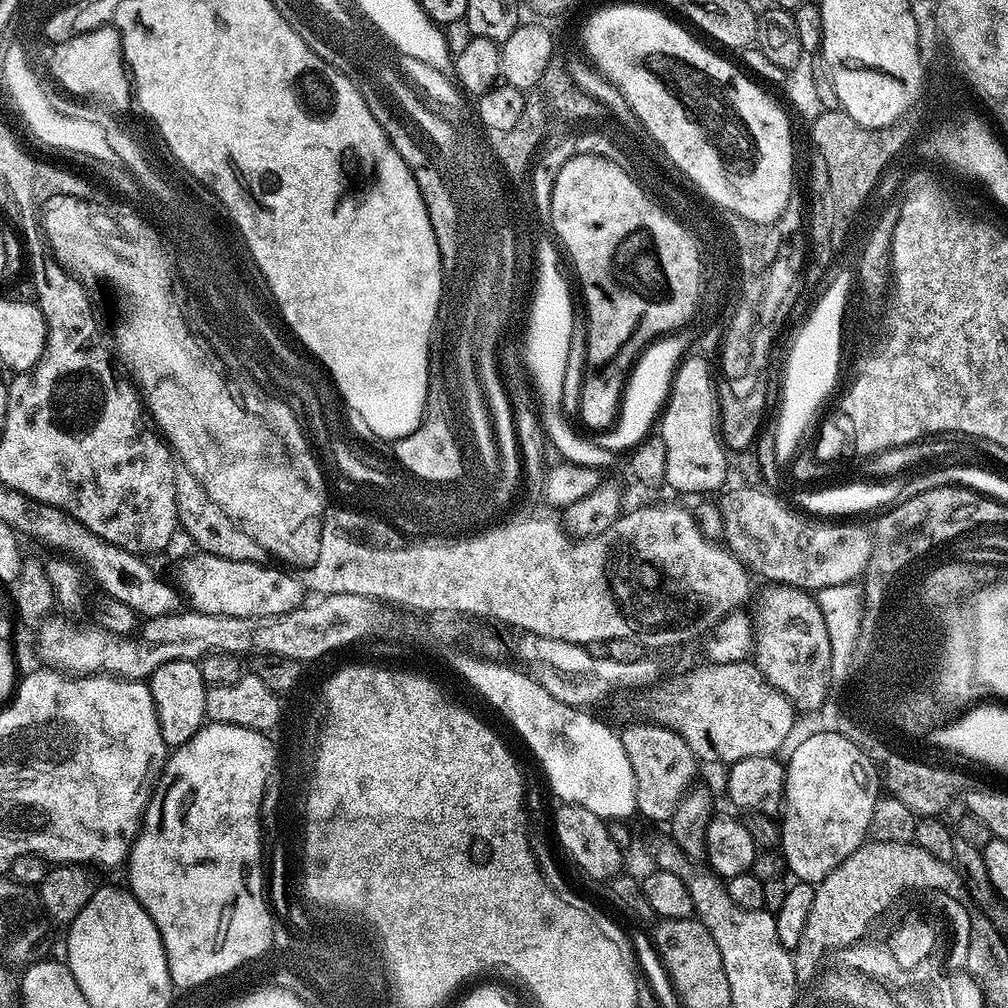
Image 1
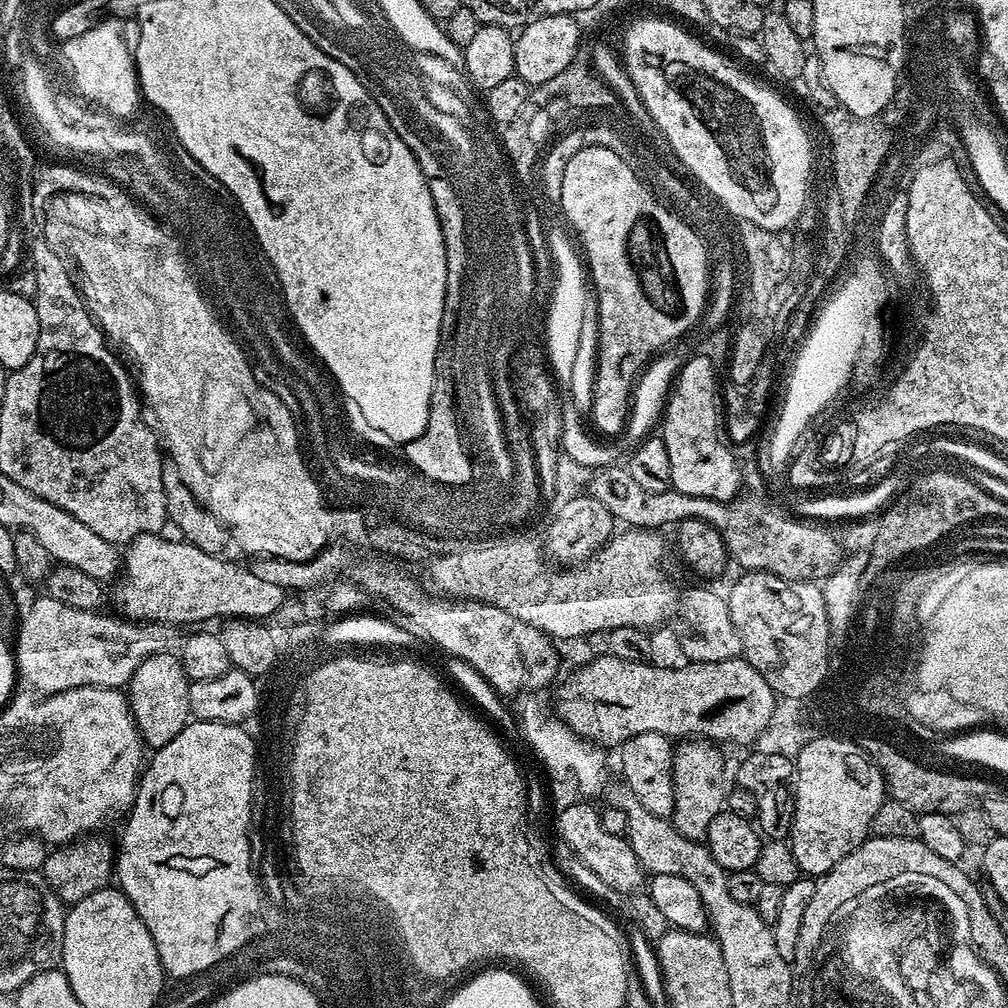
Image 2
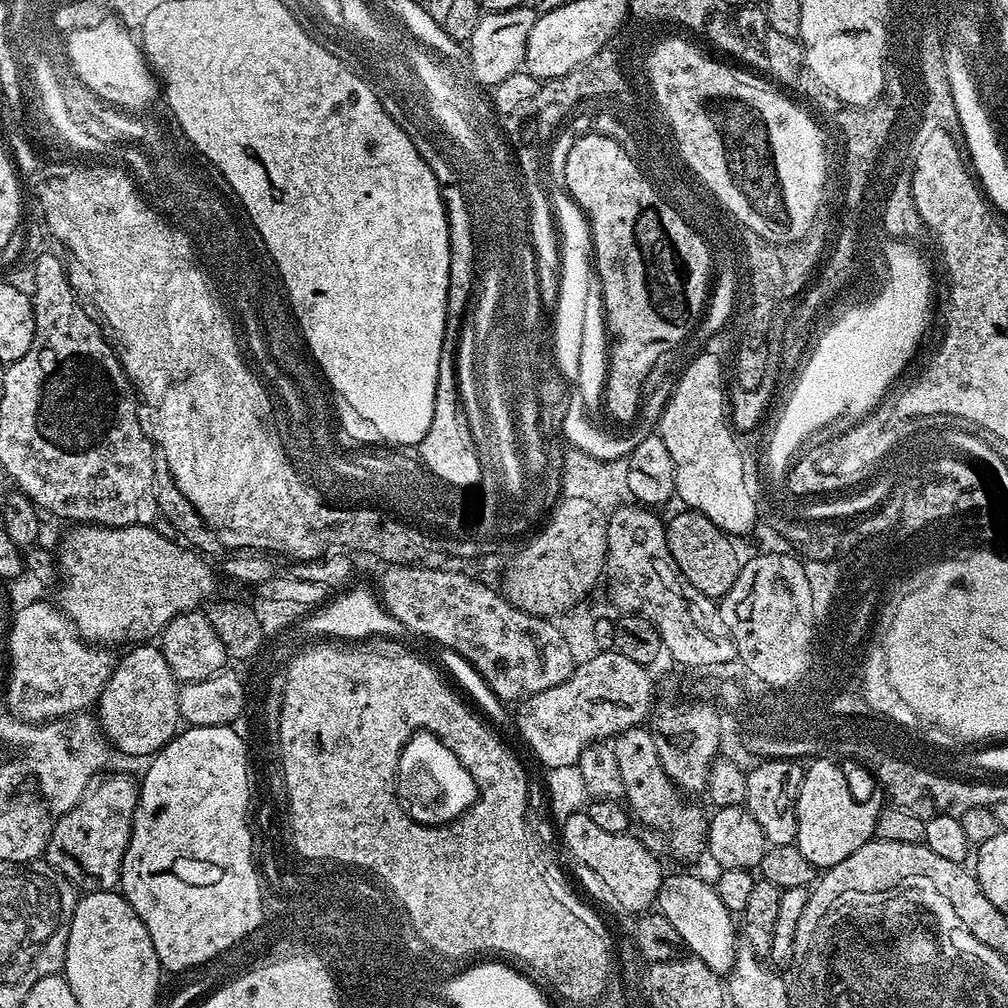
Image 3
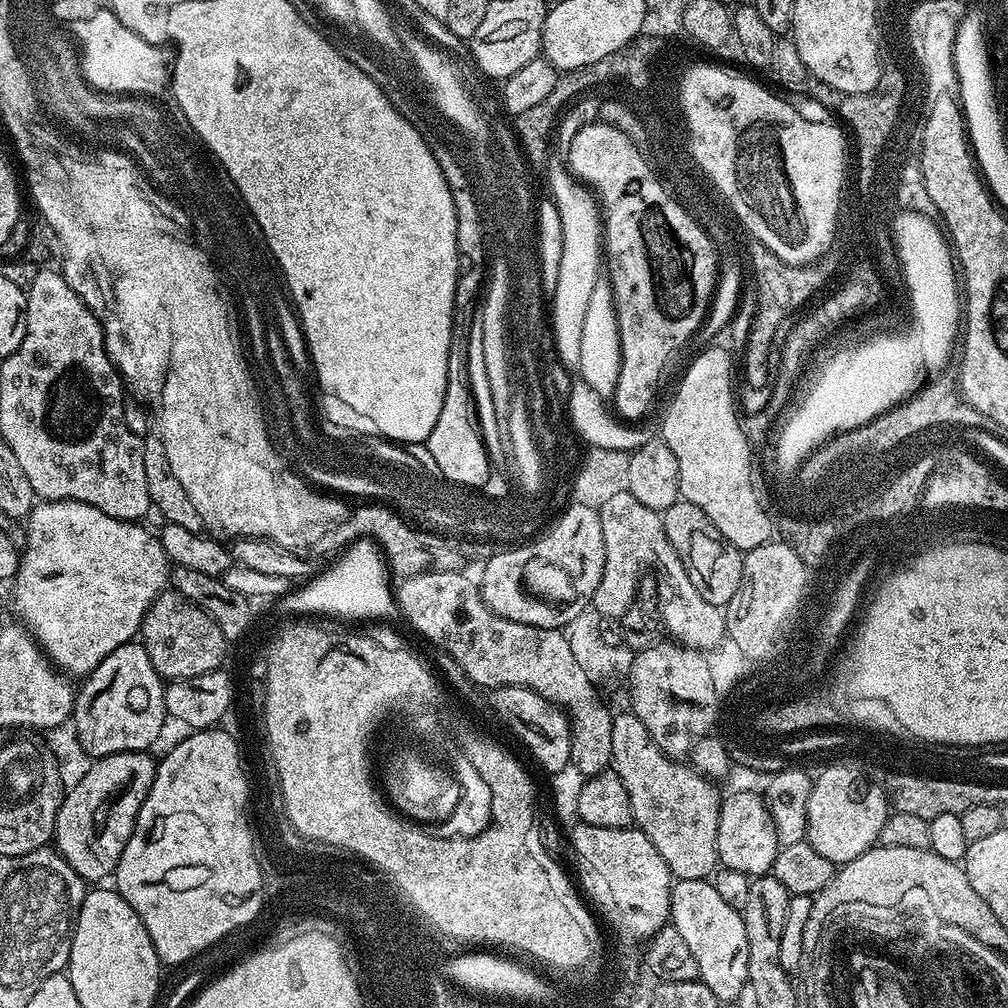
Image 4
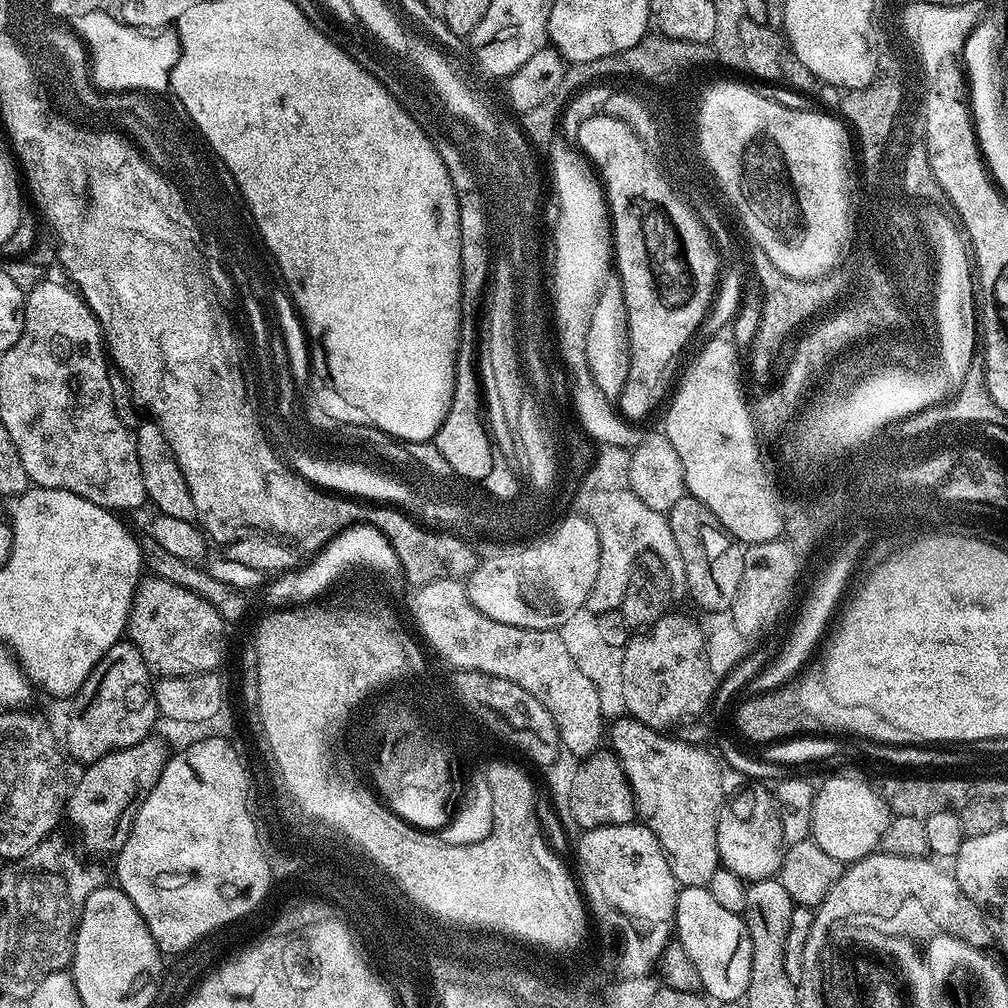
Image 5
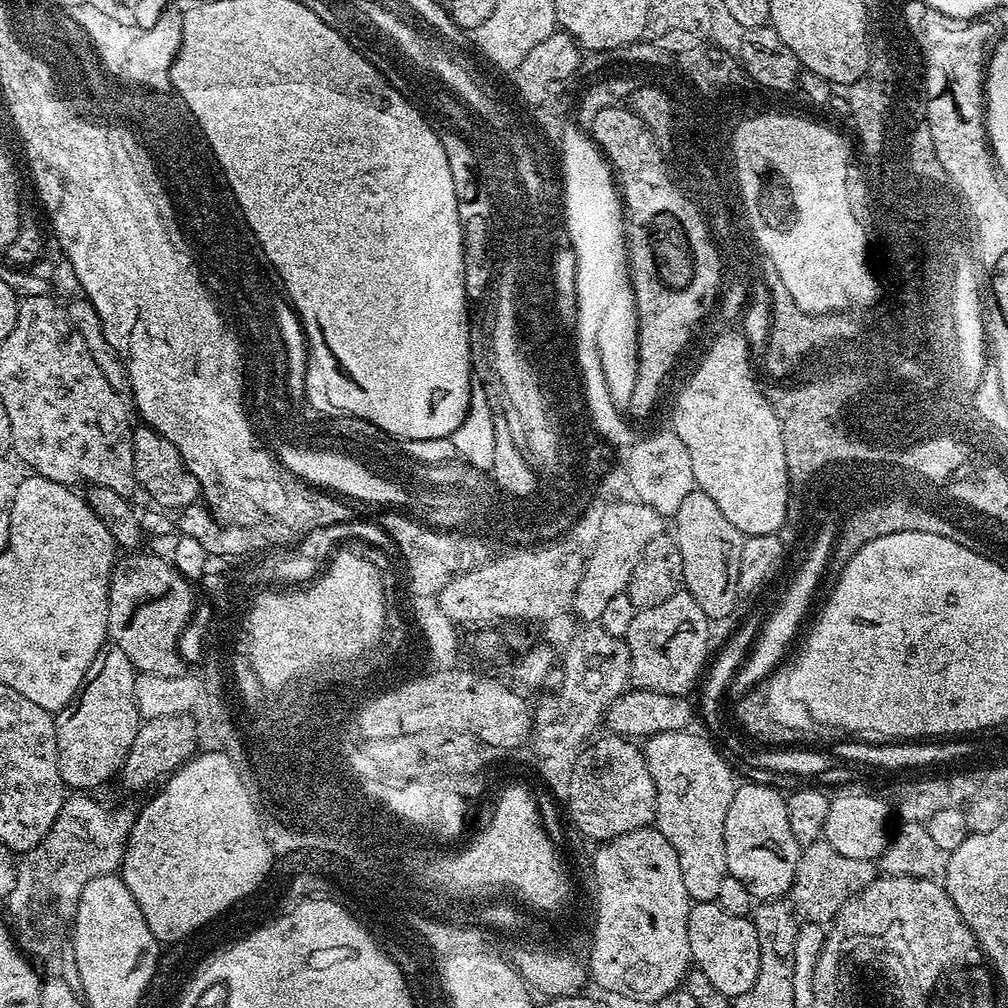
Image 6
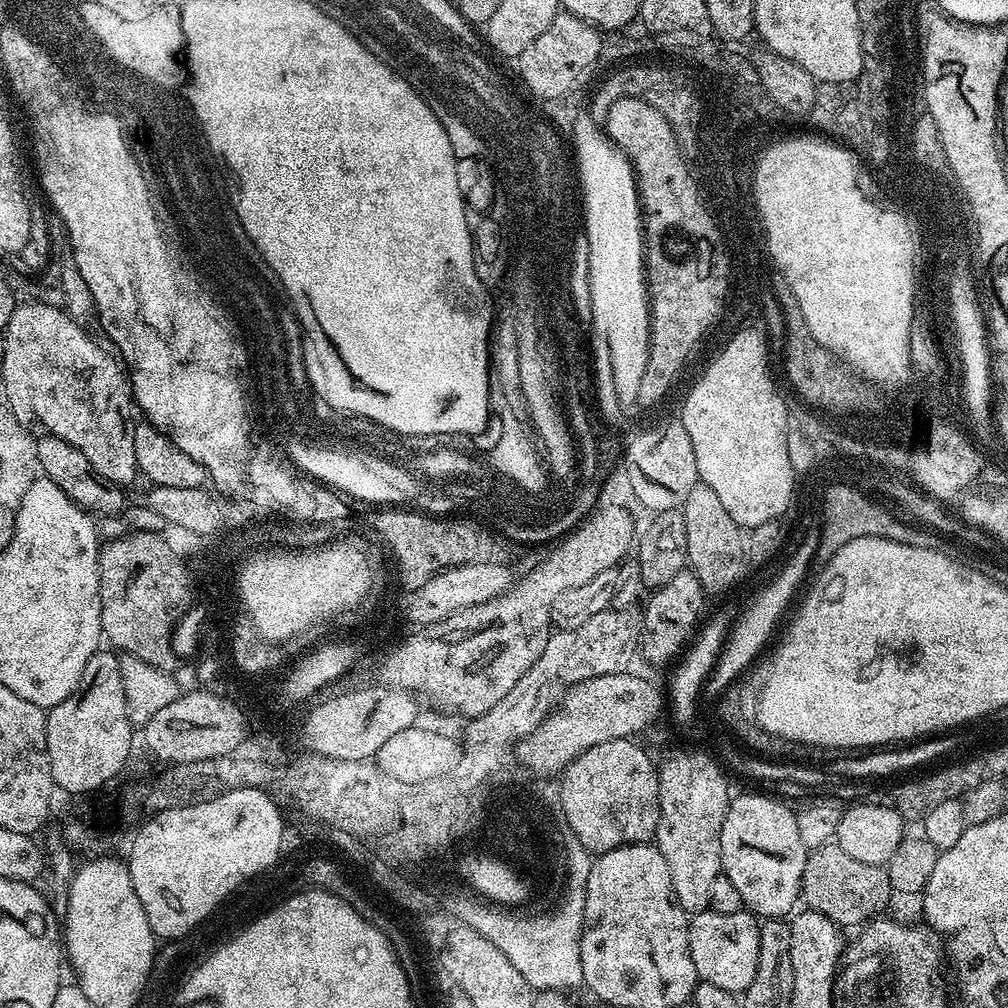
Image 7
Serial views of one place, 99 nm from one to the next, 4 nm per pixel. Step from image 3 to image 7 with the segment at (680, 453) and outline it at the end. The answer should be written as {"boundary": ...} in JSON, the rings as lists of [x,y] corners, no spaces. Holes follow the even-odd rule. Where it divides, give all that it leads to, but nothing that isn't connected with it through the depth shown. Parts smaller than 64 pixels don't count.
{"boundary":[[[751,326],[744,335],[737,336],[733,340],[731,347],[727,352],[720,356],[712,367],[711,373],[707,379],[703,380],[699,388],[692,394],[689,400],[687,412],[685,413],[684,429],[686,434],[690,434],[690,442],[694,442],[694,458],[698,462],[698,474],[700,480],[706,486],[710,486],[710,490],[714,490],[714,494],[718,494],[722,506],[726,506],[726,511],[730,514],[730,518],[734,518],[734,522],[738,522],[741,528],[751,530],[758,527],[764,522],[768,522],[773,517],[773,513],[780,512],[781,508],[788,503],[789,489],[791,488],[791,480],[789,480],[788,456],[785,455],[784,434],[788,430],[789,405],[784,405],[784,400],[780,397],[780,392],[776,389],[776,384],[772,381],[772,372],[768,369],[768,354],[770,355],[770,344],[766,339],[765,333],[759,327]]]}

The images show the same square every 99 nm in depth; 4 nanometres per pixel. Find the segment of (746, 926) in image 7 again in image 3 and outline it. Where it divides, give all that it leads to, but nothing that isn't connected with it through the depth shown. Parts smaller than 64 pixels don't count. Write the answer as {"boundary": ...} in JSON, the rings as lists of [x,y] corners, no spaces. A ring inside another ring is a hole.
{"boundary":[[[680,872],[677,876],[665,875],[664,881],[660,883],[660,893],[656,895],[658,912],[663,919],[678,930],[683,947],[691,955],[698,957],[710,970],[727,974],[731,972],[738,943],[736,944],[736,934],[738,938],[738,924],[734,921],[734,914],[722,906],[722,898],[718,898],[715,887],[704,880],[699,880],[696,876],[687,876]]]}

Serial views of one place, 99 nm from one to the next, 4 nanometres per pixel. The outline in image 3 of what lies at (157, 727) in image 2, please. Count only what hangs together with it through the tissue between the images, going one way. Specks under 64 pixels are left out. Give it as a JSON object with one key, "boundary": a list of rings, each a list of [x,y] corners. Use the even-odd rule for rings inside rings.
{"boundary":[[[155,643],[137,644],[117,659],[98,701],[98,723],[109,745],[128,756],[151,758],[177,735],[180,689],[163,652]]]}

